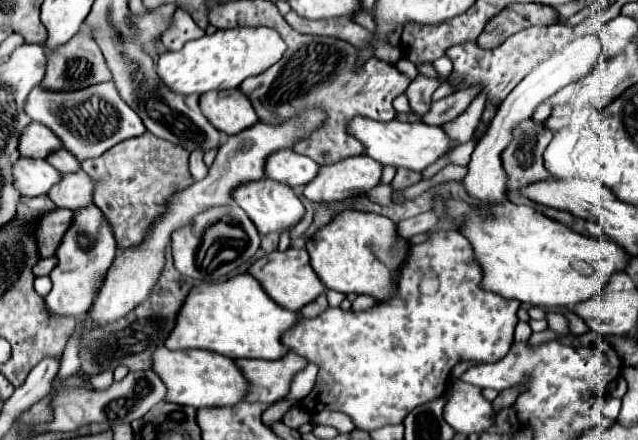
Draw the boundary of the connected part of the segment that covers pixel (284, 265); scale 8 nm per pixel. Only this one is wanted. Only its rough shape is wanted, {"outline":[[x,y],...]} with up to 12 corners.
{"outline":[[304,248],[274,250],[248,272],[284,308],[326,294]]}

